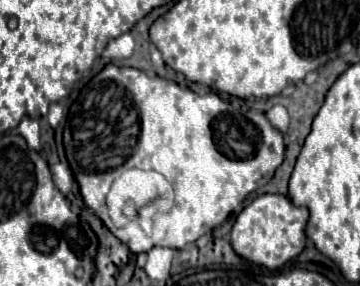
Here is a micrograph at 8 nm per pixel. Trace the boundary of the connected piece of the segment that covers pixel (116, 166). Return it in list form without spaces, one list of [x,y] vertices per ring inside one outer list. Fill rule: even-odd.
[[[113,63],[107,65],[89,83],[83,87],[77,103],[69,107],[65,125],[67,161],[81,187],[81,195],[87,207],[91,207],[97,217],[107,225],[107,229],[111,229],[111,233],[115,233],[115,237],[119,237],[133,253],[145,253],[153,247],[183,249],[187,243],[195,243],[199,237],[209,235],[235,209],[243,205],[249,193],[269,183],[275,169],[283,163],[283,135],[269,123],[265,113],[241,113],[237,107],[223,101],[217,93],[199,95],[187,87],[179,87],[175,81],[147,75],[133,67],[117,67]],[[133,167],[165,175],[165,179],[173,185],[175,191],[175,203],[171,211],[153,217],[151,235],[147,235],[135,221],[119,229],[113,225],[107,213],[105,197],[109,193],[109,185],[119,177],[123,169]]]

